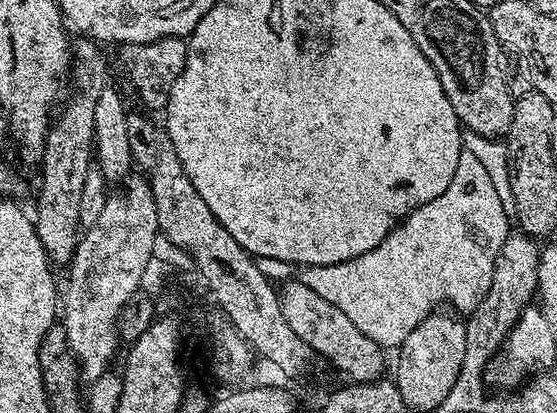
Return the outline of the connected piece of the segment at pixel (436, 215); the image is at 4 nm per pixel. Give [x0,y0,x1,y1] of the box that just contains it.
[300,151,512,347]

